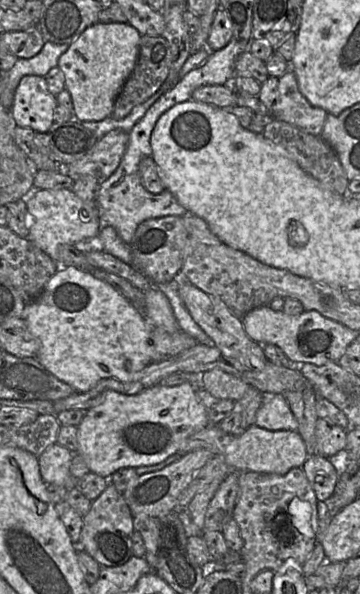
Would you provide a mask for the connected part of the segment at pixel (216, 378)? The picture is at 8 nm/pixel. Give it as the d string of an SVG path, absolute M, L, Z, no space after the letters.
M221 369L205 371L202 380L204 389L220 399L237 401L245 395L249 388L249 384L242 379Z

